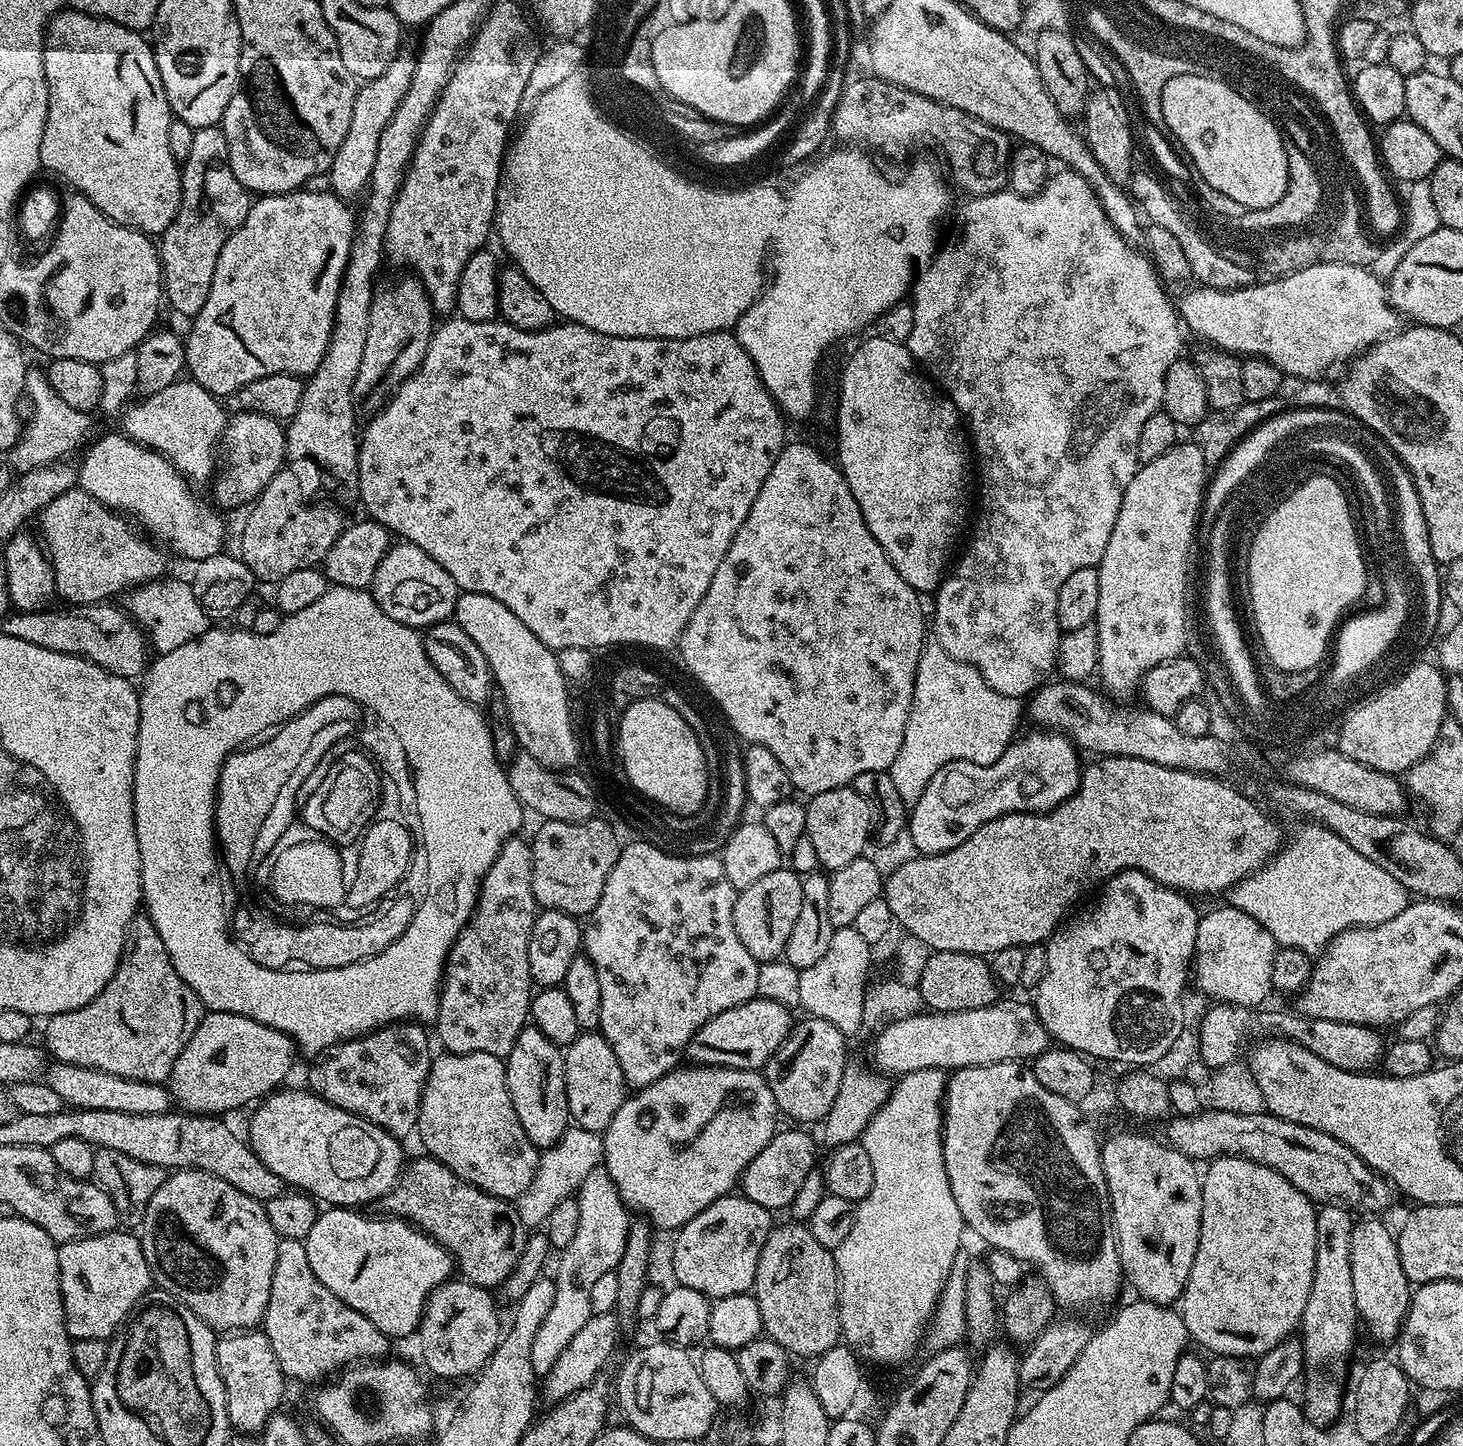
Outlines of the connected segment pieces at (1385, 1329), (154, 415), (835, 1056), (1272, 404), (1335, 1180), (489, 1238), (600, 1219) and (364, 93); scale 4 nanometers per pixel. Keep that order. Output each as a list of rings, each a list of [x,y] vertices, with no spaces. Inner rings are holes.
[[[1364,1218],[1352,1228],[1350,1240],[1351,1278],[1357,1315],[1366,1322],[1369,1332],[1384,1342],[1399,1335],[1404,1317],[1408,1315],[1412,1284],[1402,1270],[1395,1235],[1387,1230],[1381,1219]]]
[[[191,378],[178,379],[175,392],[176,400],[169,404],[164,398],[144,398],[141,404],[126,409],[123,435],[164,456],[189,485],[207,485],[214,476],[214,461],[226,427],[226,415],[220,405],[223,403]]]
[[[811,1015],[804,1019],[806,1020],[801,1024],[800,1021],[793,1023],[792,1030],[782,1042],[782,1046],[774,1050],[774,1054],[764,1063],[762,1069],[764,1081],[770,1086],[770,1094],[774,1094],[777,1109],[783,1115],[785,1112],[792,1122],[800,1126],[819,1125],[823,1121],[826,1113],[834,1106],[834,1098],[838,1098],[838,1086],[842,1086],[842,1074],[850,1064],[847,1044],[849,1041],[838,1027]]]
[[[1284,376],[1282,386],[1279,387],[1279,398],[1262,398],[1262,402],[1245,400],[1238,407],[1213,409],[1204,416],[1202,422],[1193,427],[1193,443],[1196,443],[1202,450],[1202,458],[1210,466],[1218,466],[1228,456],[1232,449],[1243,436],[1253,432],[1257,426],[1266,418],[1285,411],[1286,404],[1306,405],[1309,408],[1344,408],[1344,399],[1338,388],[1327,385],[1327,381],[1302,379],[1298,376]],[[1282,401],[1286,401],[1283,404]]]
[[[1201,1110],[1195,1116],[1173,1115],[1163,1125],[1163,1127],[1165,1126],[1163,1139],[1171,1147],[1177,1148],[1183,1156],[1189,1156],[1194,1162],[1201,1162],[1200,1160],[1211,1162],[1222,1155],[1245,1156],[1247,1160],[1273,1168],[1275,1172],[1285,1176],[1302,1194],[1306,1194],[1309,1200],[1319,1202],[1321,1205],[1342,1204],[1349,1210],[1361,1208],[1364,1214],[1380,1214],[1397,1203],[1398,1193],[1391,1183],[1385,1180],[1379,1172],[1375,1172],[1349,1144],[1344,1143],[1339,1135],[1331,1136],[1330,1133],[1323,1132],[1320,1128],[1311,1128],[1308,1124],[1311,1123],[1297,1122],[1295,1119],[1283,1116],[1273,1116],[1267,1110],[1252,1113],[1249,1116]]]
[[[420,1154],[405,1167],[400,1181],[383,1198],[382,1206],[389,1217],[406,1220],[436,1240],[452,1256],[455,1271],[479,1288],[499,1287],[515,1270],[522,1254],[526,1229],[513,1205],[478,1190],[427,1154]]]
[[[604,1167],[590,1170],[586,1179],[582,1181],[580,1191],[574,1199],[578,1204],[578,1228],[570,1244],[559,1253],[560,1261],[556,1264],[554,1281],[554,1302],[550,1312],[543,1319],[534,1338],[533,1349],[530,1352],[530,1361],[538,1374],[548,1372],[554,1362],[570,1346],[570,1340],[582,1326],[593,1316],[590,1306],[590,1290],[598,1278],[607,1272],[615,1272],[620,1265],[622,1252],[626,1250],[626,1234],[630,1223],[629,1209],[625,1208],[618,1188],[610,1178]]]
[[[404,50],[393,58],[390,66],[382,70],[382,74],[378,74],[378,78],[365,80],[357,87],[354,110],[350,113],[350,128],[346,130],[346,138],[342,138],[342,146],[338,146],[338,154],[334,154],[334,162],[327,171],[332,183],[331,191],[341,200],[352,202],[356,195],[359,197],[367,189],[368,180],[374,170],[374,157],[378,155],[378,142],[382,138],[382,130],[386,130],[386,122],[394,118],[398,102],[402,102],[406,90],[410,90],[410,78],[414,78],[415,69],[415,55]]]

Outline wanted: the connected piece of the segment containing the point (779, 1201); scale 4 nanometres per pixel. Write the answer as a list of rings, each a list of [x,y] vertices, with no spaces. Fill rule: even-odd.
[[[792,1126],[789,1132],[777,1131],[776,1135],[772,1137],[772,1141],[760,1151],[758,1158],[754,1158],[754,1162],[750,1162],[750,1166],[746,1168],[742,1177],[742,1194],[747,1200],[756,1202],[758,1206],[769,1210],[777,1210],[776,1208],[787,1209],[791,1205],[792,1196],[798,1194],[802,1182],[806,1182],[806,1178],[817,1167],[816,1144],[804,1132],[807,1131],[796,1126]]]

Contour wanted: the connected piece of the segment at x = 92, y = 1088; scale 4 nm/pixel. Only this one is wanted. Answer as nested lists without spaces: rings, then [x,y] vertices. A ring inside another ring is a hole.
[[[52,1062],[45,1067],[42,1073],[43,1083],[50,1086],[50,1090],[54,1090],[54,1094],[58,1094],[58,1098],[62,1098],[62,1102],[69,1109],[75,1110],[81,1108],[82,1110],[122,1110],[122,1114],[162,1114],[169,1111],[173,1107],[174,1101],[165,1085],[157,1082],[155,1079],[149,1078],[149,1080],[131,1080],[128,1076],[119,1076],[121,1073],[116,1070],[109,1070],[106,1068],[90,1068],[86,1064],[70,1064],[67,1062]]]

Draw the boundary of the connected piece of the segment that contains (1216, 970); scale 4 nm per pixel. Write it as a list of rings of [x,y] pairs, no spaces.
[[[1229,904],[1222,906],[1200,916],[1192,963],[1194,980],[1212,1000],[1240,1007],[1259,1007],[1273,991],[1273,958],[1278,945],[1273,935],[1244,911]]]

